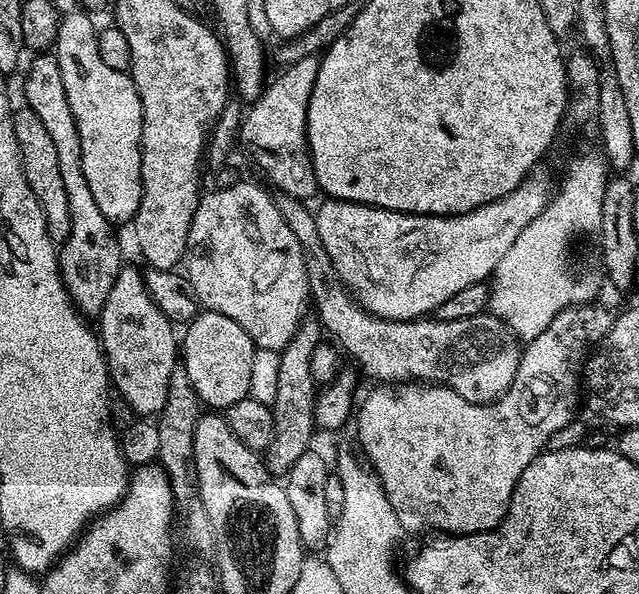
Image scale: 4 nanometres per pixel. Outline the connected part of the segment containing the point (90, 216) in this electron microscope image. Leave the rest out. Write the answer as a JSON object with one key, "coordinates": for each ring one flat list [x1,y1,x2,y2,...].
{"coordinates":[[54,51,40,52,30,58,31,65,23,76,23,96,27,99,24,101,26,107,31,108,33,114,37,114,37,118,41,118,41,126,45,126,45,134,49,134,54,148,57,149,57,166,61,166,61,179,65,182,65,194,69,197,71,229,69,238,62,241,58,249,59,273,63,279,63,285,67,287,69,298,75,303,76,308,84,317,95,318,105,306,105,298,109,298,109,289,113,287,121,267,119,240,115,237,117,228,109,222,109,218,105,218,105,214,101,214,101,209,97,207,97,201,89,190,85,170,81,170,81,134,77,134,77,122,73,118,73,110,69,110,69,98,65,98,65,82,61,82,61,66,57,62]]}

